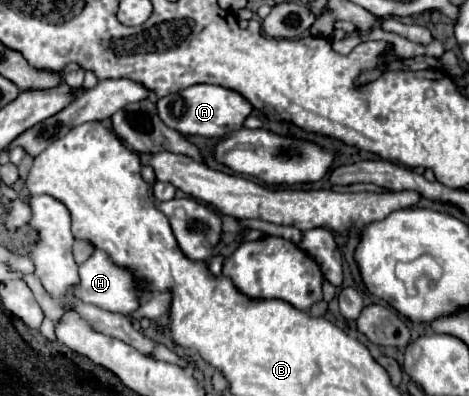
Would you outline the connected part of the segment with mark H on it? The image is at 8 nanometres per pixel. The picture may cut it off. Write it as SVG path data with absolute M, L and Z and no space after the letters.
M95 250L83 264L79 264L79 282L73 288L69 288L69 292L81 302L119 314L131 314L139 308L143 298L143 294L137 290L137 282L133 282L133 274L129 274L129 270L125 268L113 266L113 262L109 262L109 258L101 254L101 250Z

